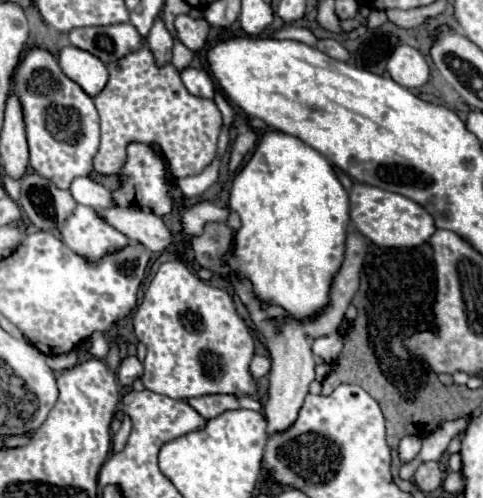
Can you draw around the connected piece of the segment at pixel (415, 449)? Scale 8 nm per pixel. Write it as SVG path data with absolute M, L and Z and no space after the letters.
M405 436L399 444L399 460L401 464L409 464L421 452L421 438L419 436Z

